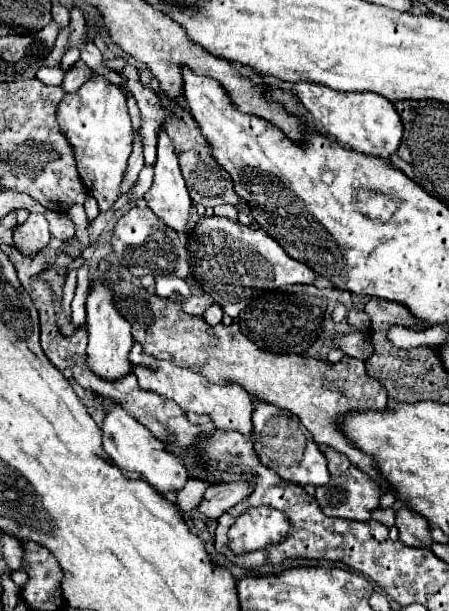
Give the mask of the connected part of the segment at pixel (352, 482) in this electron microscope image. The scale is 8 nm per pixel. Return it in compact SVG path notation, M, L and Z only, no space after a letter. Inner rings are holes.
M320 446L322 454L328 458L330 482L326 486L316 488L316 500L326 516L332 518L350 518L350 520L370 520L370 512L378 508L380 484L374 482L368 474L358 470L344 454L336 452L330 446Z

